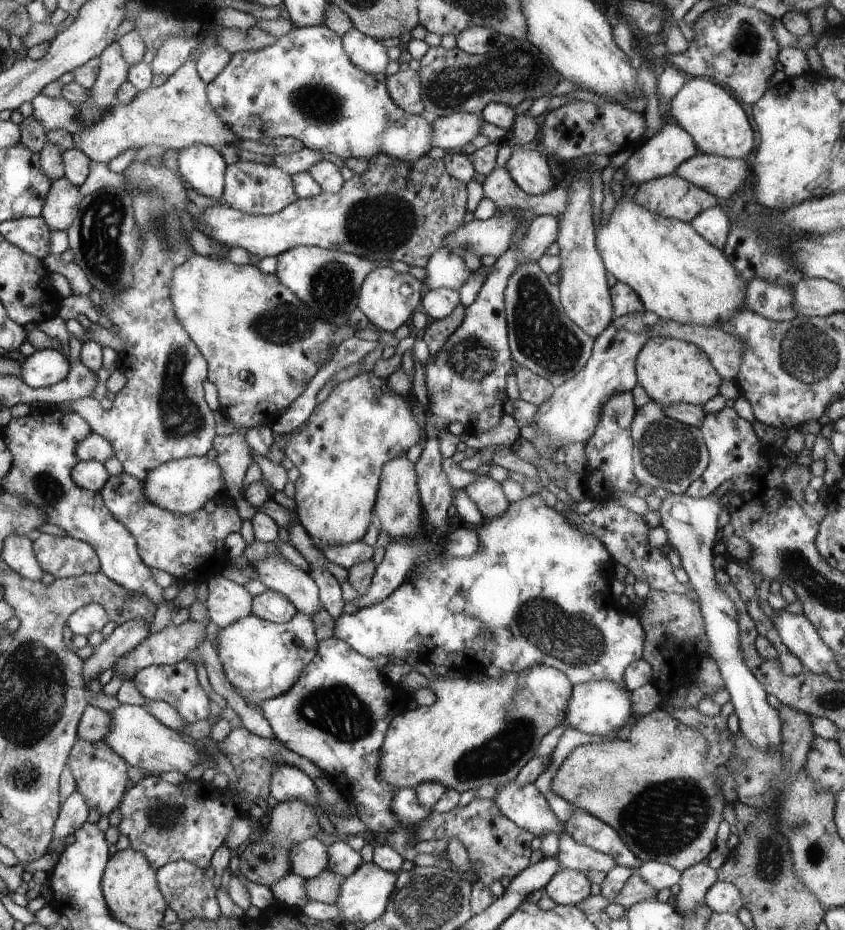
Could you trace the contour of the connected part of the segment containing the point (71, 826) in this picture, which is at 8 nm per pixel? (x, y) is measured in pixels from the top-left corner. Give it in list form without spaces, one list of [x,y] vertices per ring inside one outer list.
[[[75,790],[62,804],[58,820],[54,824],[54,838],[50,842],[50,850],[62,853],[65,848],[64,838],[72,835],[72,832],[82,826],[88,820],[90,806],[86,802],[86,796]]]

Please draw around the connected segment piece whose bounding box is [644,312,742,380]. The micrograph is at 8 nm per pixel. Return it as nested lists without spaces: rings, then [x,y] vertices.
[[[646,312],[644,321],[650,326],[649,337],[671,337],[694,344],[710,358],[710,363],[722,379],[735,380],[742,362],[740,338],[716,328],[662,321],[652,312]]]

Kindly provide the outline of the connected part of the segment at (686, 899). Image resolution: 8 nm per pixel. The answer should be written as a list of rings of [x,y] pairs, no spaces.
[[[706,860],[688,868],[681,872],[680,878],[680,893],[677,895],[676,902],[678,902],[677,909],[679,912],[696,912],[698,904],[704,903],[704,896],[706,892],[718,881],[717,870],[711,868],[709,864],[706,864]]]

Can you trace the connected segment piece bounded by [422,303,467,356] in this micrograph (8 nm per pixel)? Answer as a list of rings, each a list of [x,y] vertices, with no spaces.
[[[459,303],[446,318],[429,322],[422,338],[424,343],[428,345],[429,356],[436,356],[442,350],[442,346],[448,342],[448,338],[464,320],[466,312],[466,307]]]

